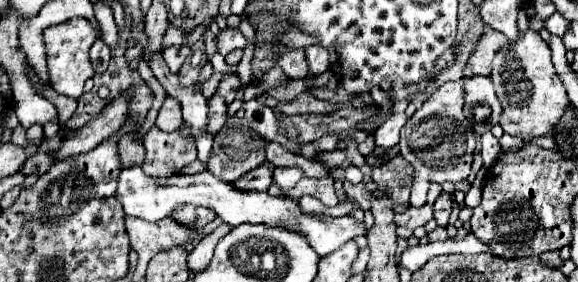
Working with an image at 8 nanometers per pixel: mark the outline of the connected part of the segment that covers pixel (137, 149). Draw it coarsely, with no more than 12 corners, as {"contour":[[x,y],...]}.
{"contour":[[137,133],[119,141],[123,167],[141,167],[145,149]]}

